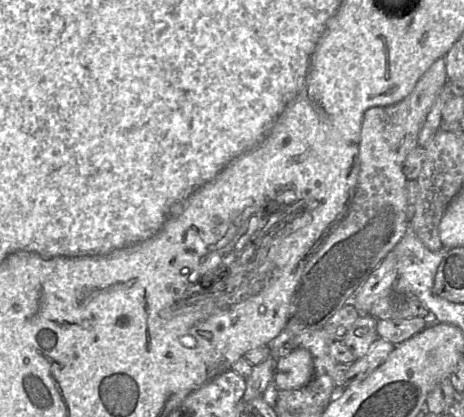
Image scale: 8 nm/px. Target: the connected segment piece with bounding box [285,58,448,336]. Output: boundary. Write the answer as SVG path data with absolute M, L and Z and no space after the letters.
M440 58L429 67L412 92L403 100L393 105L372 107L365 111L361 125L360 172L355 195L347 215L313 250L303 269L285 327L294 336L305 331L324 329L327 321L347 303L387 254L410 231L406 214L407 179L403 173L403 163L407 155L418 146L419 132L447 80L445 58Z

